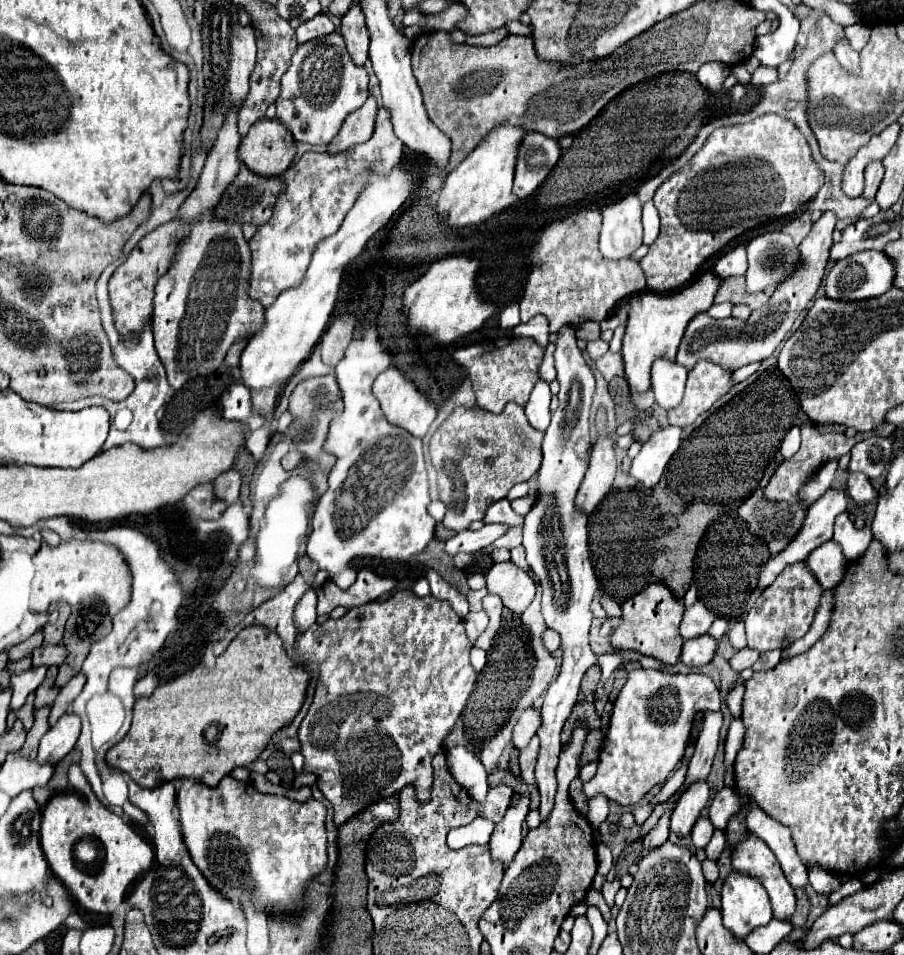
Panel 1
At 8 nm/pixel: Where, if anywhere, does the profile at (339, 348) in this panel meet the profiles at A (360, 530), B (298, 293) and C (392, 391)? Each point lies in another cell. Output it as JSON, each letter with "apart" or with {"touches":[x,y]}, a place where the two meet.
{"A":{"touches":[346,348]},"B":{"touches":[323,333]},"C":"apart"}

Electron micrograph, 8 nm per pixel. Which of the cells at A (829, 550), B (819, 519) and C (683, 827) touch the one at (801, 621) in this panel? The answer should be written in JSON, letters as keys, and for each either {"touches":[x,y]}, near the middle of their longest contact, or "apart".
{"A":{"touches":[813,574]},"B":{"touches":[782,570]},"C":"apart"}

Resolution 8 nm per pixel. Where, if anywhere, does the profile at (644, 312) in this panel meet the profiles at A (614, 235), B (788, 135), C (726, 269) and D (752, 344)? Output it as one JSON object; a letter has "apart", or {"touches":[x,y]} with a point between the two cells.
{"A":"apart","B":{"touches":[671,292]},"C":{"touches":[716,277]},"D":{"touches":[684,330]}}

